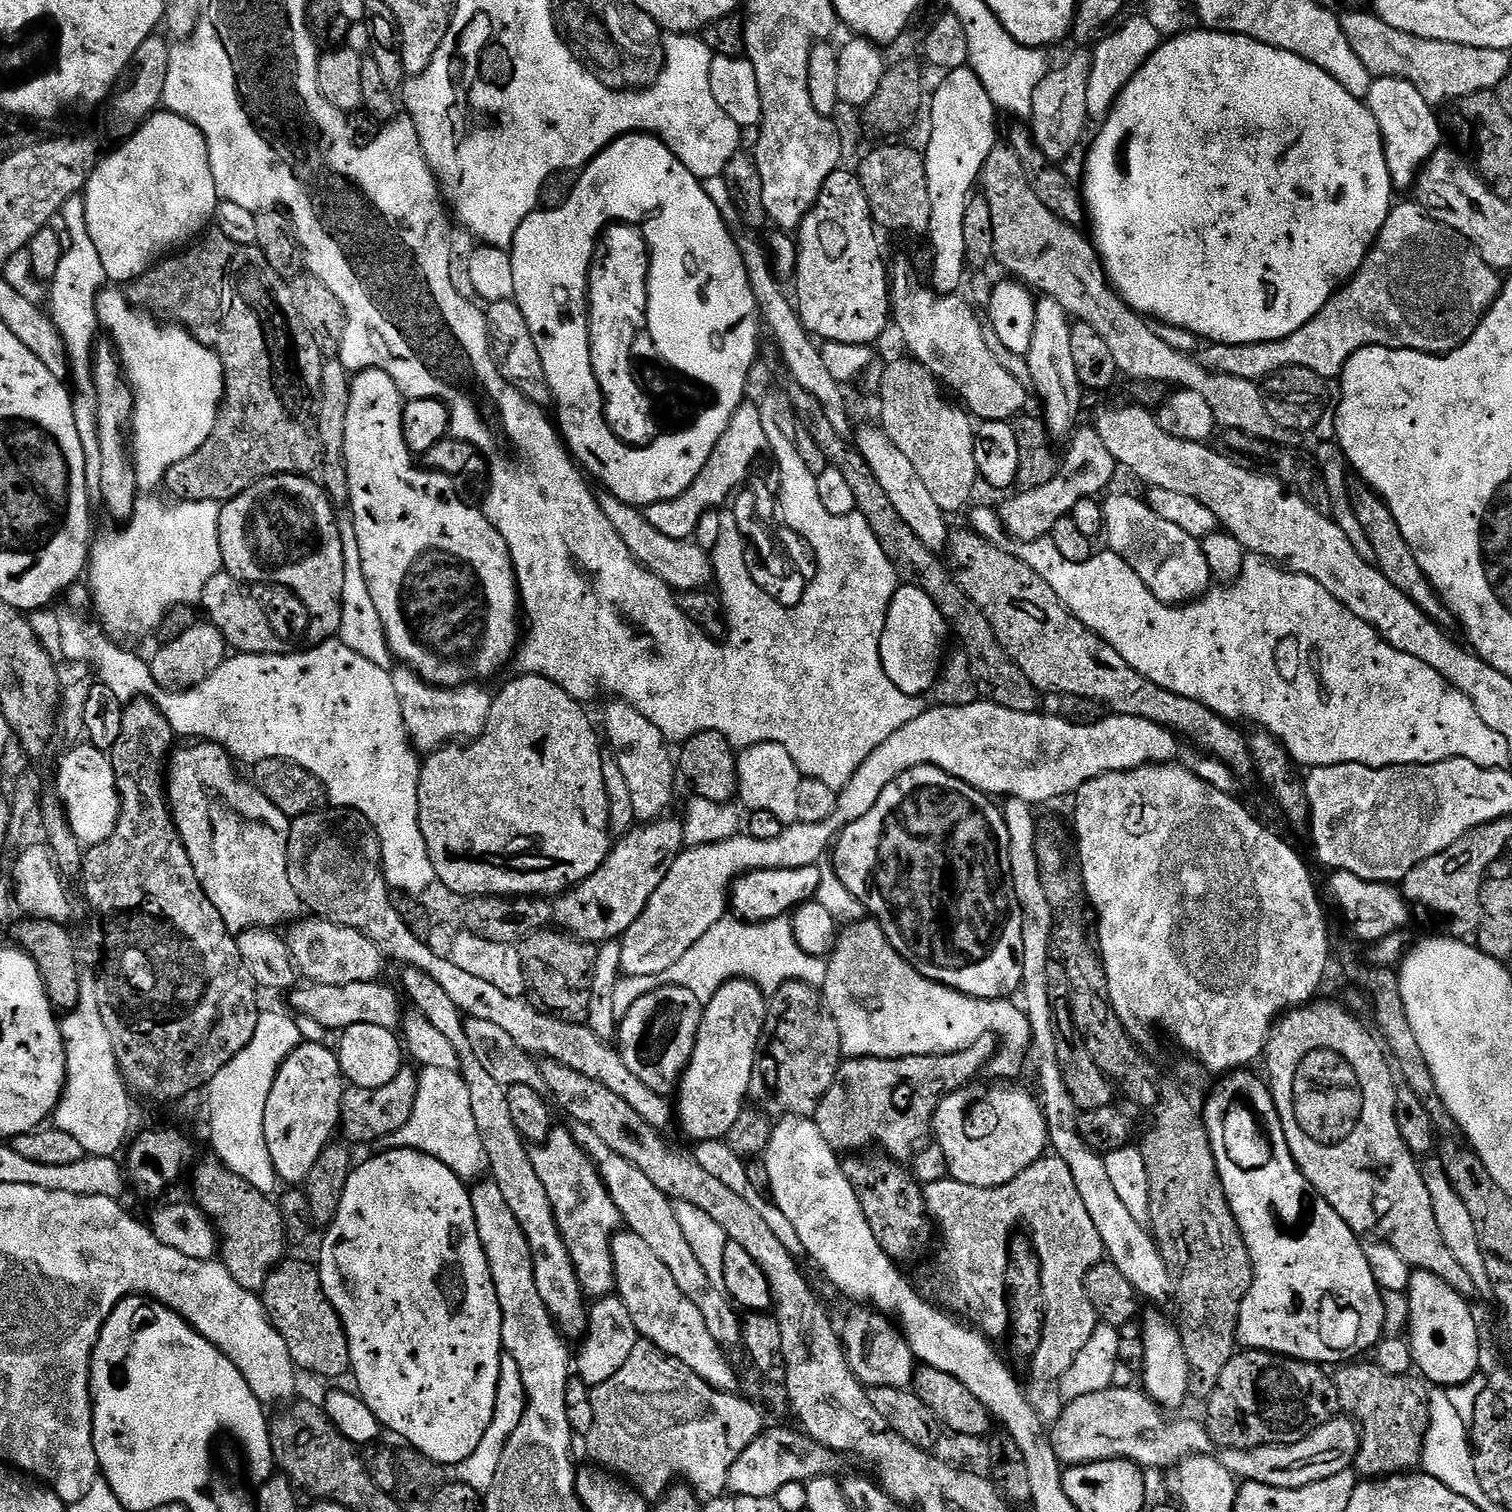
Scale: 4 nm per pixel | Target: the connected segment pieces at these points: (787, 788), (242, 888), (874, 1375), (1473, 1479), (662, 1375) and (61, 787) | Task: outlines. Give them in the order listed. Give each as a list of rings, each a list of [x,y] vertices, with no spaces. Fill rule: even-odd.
[[[760,743],[743,749],[737,757],[736,772],[739,774],[738,798],[749,811],[771,812],[784,826],[798,822],[798,786],[802,777],[784,747]]]
[[[212,741],[192,742],[189,744],[192,744],[189,748],[184,748],[180,751],[177,749],[167,761],[166,791],[168,794],[168,809],[172,812],[172,821],[176,824],[178,834],[186,846],[188,857],[194,866],[194,874],[198,878],[206,898],[210,898],[210,902],[214,902],[214,910],[218,910],[218,914],[222,914],[222,922],[226,922],[228,931],[233,934],[239,934],[251,928],[271,928],[276,930],[281,927],[279,924],[285,923],[284,925],[287,925],[289,922],[295,921],[301,915],[302,905],[300,896],[294,890],[294,886],[290,886],[290,874],[288,873],[288,843],[290,842],[292,820],[286,814],[282,814],[282,810],[278,810],[278,806],[274,806],[270,802],[270,798],[263,796],[259,788],[253,786],[247,779],[244,781],[236,773],[235,766],[237,767],[237,765],[234,763],[233,757],[228,755],[227,750],[222,745],[214,744]]]
[[[875,1310],[856,1312],[848,1320],[848,1329],[843,1329],[842,1343],[848,1353],[848,1364],[861,1384],[879,1385],[884,1390],[896,1390],[904,1379],[909,1379],[914,1360],[910,1346],[904,1340],[900,1328],[888,1316]],[[908,1367],[909,1372],[908,1372]],[[880,1380],[880,1384],[878,1383]]]
[[[1429,1391],[1428,1428],[1423,1444],[1421,1467],[1427,1475],[1434,1477],[1438,1481],[1449,1483],[1449,1487],[1456,1494],[1466,1498],[1480,1508],[1480,1500],[1487,1500],[1489,1496],[1482,1488],[1481,1483],[1478,1482],[1469,1440],[1468,1427],[1460,1420],[1452,1401],[1448,1399],[1448,1391]],[[1450,1478],[1455,1478],[1455,1480],[1452,1481]]]
[[[637,1339],[634,1350],[630,1350],[630,1358],[626,1358],[626,1362],[622,1366],[622,1370],[618,1370],[618,1374],[614,1374],[614,1378],[610,1378],[606,1382],[595,1385],[591,1389],[592,1392],[592,1425],[588,1428],[588,1456],[593,1465],[599,1466],[617,1477],[623,1478],[635,1491],[649,1502],[658,1502],[667,1494],[669,1488],[673,1487],[677,1481],[681,1480],[687,1484],[701,1501],[716,1500],[720,1495],[725,1494],[728,1488],[728,1479],[730,1478],[731,1467],[734,1462],[738,1461],[739,1456],[756,1438],[760,1436],[766,1428],[764,1416],[751,1404],[748,1400],[743,1400],[740,1396],[732,1396],[731,1391],[711,1388],[702,1378],[698,1378],[698,1374],[694,1374],[694,1370],[690,1370],[690,1366],[686,1366],[682,1362],[678,1362],[678,1358],[668,1356],[656,1344],[651,1344],[648,1340]]]
[[[87,742],[69,747],[69,751],[60,760],[60,769],[56,772],[55,795],[64,805],[68,824],[80,839],[81,845],[105,844],[114,834],[120,817],[120,795],[116,789],[116,779],[109,753],[99,752]]]

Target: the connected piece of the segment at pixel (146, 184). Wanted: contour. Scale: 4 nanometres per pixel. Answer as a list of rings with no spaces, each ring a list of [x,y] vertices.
[[[157,110],[121,144],[124,145],[109,156],[107,153],[97,163],[82,195],[90,238],[98,250],[107,279],[131,282],[139,280],[165,254],[175,253],[184,246],[179,244],[194,239],[208,223],[211,225],[217,215],[218,197],[206,138],[187,118]]]

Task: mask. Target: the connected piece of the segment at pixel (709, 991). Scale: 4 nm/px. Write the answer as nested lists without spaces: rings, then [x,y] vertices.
[[[779,916],[761,924],[749,924],[747,920],[739,918],[725,918],[719,920],[670,970],[663,976],[624,976],[621,977],[614,990],[614,1016],[616,1020],[624,1020],[634,1002],[640,996],[645,996],[653,988],[665,985],[677,988],[688,988],[694,998],[706,1002],[718,994],[718,990],[731,980],[748,980],[757,984],[765,994],[777,992],[786,982],[806,982],[813,988],[823,989],[828,973],[828,960],[823,956],[811,956],[798,946],[794,938],[792,921],[788,916]]]

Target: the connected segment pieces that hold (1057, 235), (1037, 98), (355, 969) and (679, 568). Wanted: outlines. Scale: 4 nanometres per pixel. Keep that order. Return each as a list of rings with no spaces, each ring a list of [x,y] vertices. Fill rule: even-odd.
[[[997,146],[992,149],[992,153],[986,158],[984,163],[984,171],[982,173],[982,188],[984,184],[984,189],[982,189],[982,194],[986,199],[988,199],[990,212],[993,215],[993,230],[994,230],[994,246],[993,250],[995,252],[994,260],[997,264],[1000,263],[1002,267],[1008,272],[1013,272],[1015,279],[1017,281],[1023,282],[1029,289],[1035,290],[1037,293],[1045,292],[1046,295],[1055,302],[1055,305],[1060,309],[1061,313],[1067,314],[1073,321],[1085,324],[1086,326],[1094,326],[1094,330],[1098,330],[1098,338],[1102,338],[1102,342],[1106,342],[1106,346],[1110,346],[1110,354],[1114,354],[1114,362],[1116,363],[1117,373],[1129,376],[1132,380],[1149,380],[1152,384],[1160,384],[1165,380],[1168,384],[1174,385],[1177,389],[1188,389],[1195,393],[1202,394],[1202,398],[1206,398],[1206,406],[1210,406],[1212,411],[1212,417],[1215,418],[1217,425],[1224,430],[1238,430],[1239,432],[1245,432],[1251,436],[1257,436],[1259,440],[1267,440],[1272,444],[1284,444],[1289,439],[1290,433],[1287,428],[1278,426],[1274,422],[1274,418],[1270,418],[1270,414],[1266,410],[1264,405],[1264,393],[1262,391],[1261,385],[1259,383],[1247,380],[1246,378],[1234,378],[1230,374],[1222,374],[1221,372],[1209,372],[1203,364],[1200,363],[1199,359],[1195,355],[1180,352],[1177,349],[1172,349],[1169,343],[1158,338],[1155,334],[1153,325],[1149,323],[1145,317],[1141,316],[1140,313],[1135,312],[1130,305],[1116,293],[1116,289],[1108,283],[1108,276],[1104,273],[1104,263],[1100,261],[1100,254],[1096,250],[1096,245],[1091,239],[1088,240],[1083,236],[1081,229],[1074,225],[1067,224],[1062,220],[1056,213],[1052,213],[1042,204],[1041,199],[1038,198],[1034,191],[1030,188],[1030,183],[1026,180],[1026,172],[1022,168],[1022,163],[1019,162],[1019,156],[1016,152],[1008,146]]]
[[[1084,48],[1077,49],[1065,64],[1058,69],[1051,69],[1038,84],[1033,96],[1030,129],[1036,146],[1051,163],[1060,164],[1081,140],[1092,99],[1089,94],[1093,55]]]
[[[300,918],[287,929],[286,939],[292,955],[292,963],[305,981],[326,986],[342,986],[354,982],[376,982],[381,979],[380,971],[386,965],[386,958],[362,934],[353,928],[335,924],[319,918]]]
[[[605,495],[600,500],[600,508],[604,511],[604,517],[624,540],[633,558],[677,593],[707,589],[713,583],[714,573],[709,553],[703,552],[691,539],[679,540],[660,534],[647,521],[645,513],[639,507],[624,504],[617,496]]]

